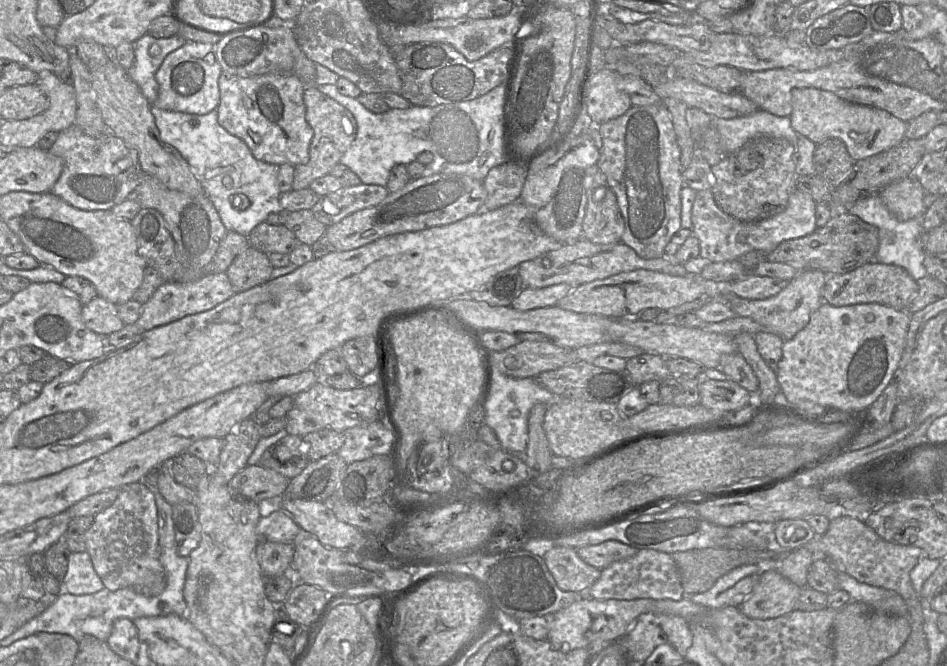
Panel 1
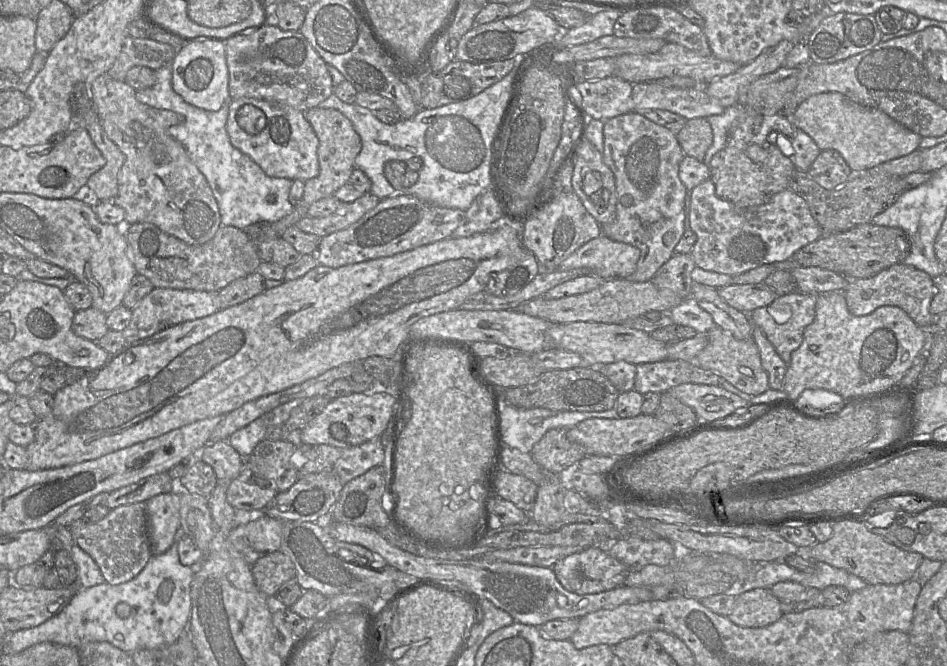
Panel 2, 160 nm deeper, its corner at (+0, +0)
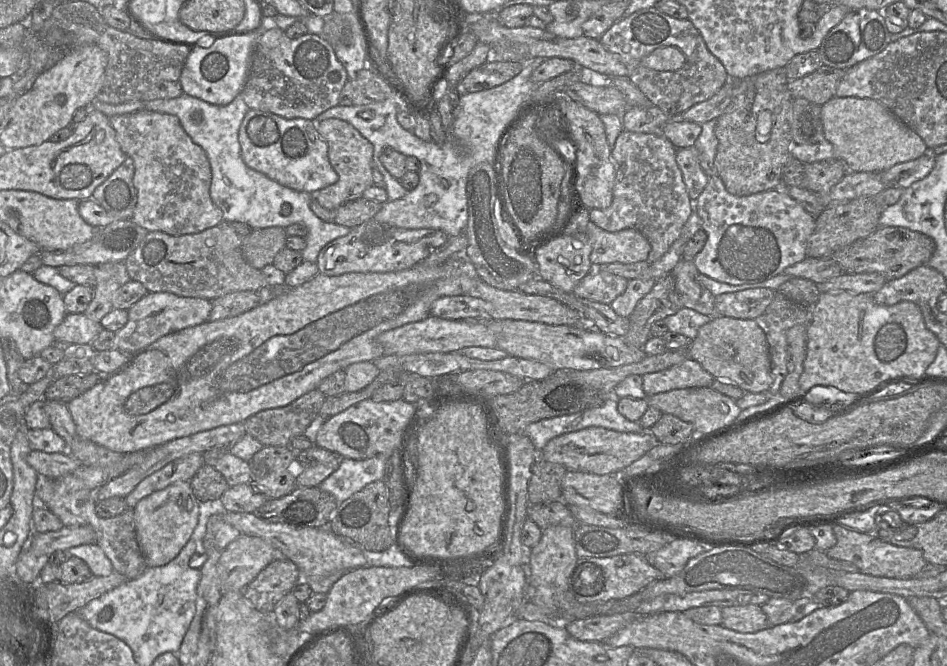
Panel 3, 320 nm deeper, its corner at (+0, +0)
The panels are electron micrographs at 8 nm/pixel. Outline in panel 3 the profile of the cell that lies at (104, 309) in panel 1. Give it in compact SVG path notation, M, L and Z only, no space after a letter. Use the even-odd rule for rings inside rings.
M67 313L53 335L57 345L89 344L102 329L100 322L89 319L84 313Z

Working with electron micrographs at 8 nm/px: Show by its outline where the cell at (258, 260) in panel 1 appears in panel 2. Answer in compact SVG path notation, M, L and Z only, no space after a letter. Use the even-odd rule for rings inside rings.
M258 272L238 278L218 291L220 309L240 304L265 290L265 278Z

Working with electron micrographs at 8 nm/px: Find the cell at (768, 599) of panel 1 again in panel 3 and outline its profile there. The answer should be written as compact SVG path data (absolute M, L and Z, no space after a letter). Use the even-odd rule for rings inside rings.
M759 605L722 607L721 613L721 625L740 633L755 633L769 627L767 616Z

